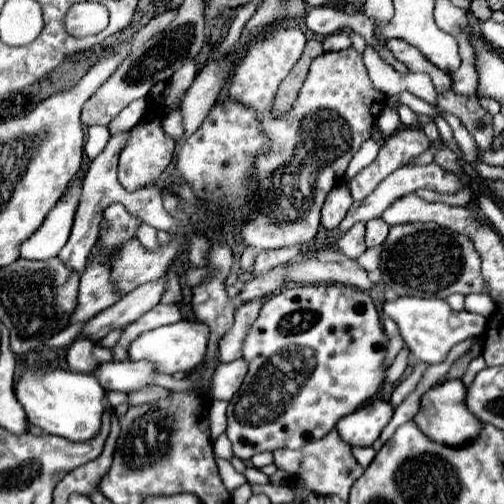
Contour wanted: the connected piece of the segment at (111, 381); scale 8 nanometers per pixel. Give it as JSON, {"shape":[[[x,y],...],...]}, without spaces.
{"shape":[[[111,360],[107,364],[99,364],[99,368],[95,368],[93,374],[105,390],[119,390],[119,392],[127,394],[131,390],[149,386],[157,372],[145,360],[141,360],[141,362]]]}

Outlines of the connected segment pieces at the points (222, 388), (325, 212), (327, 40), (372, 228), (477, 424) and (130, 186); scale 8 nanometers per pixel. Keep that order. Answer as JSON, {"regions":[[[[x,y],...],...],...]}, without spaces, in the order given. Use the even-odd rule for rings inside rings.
{"regions":[[[[233,360],[233,362],[219,362],[213,378],[211,378],[211,398],[213,400],[229,400],[241,386],[243,378],[247,374],[247,362],[245,360]]],[[[345,182],[337,184],[329,194],[327,194],[327,200],[323,204],[323,210],[321,210],[321,226],[325,226],[327,230],[333,230],[339,226],[339,222],[345,218],[347,210],[351,208],[353,204],[353,198],[351,198],[351,192],[347,188]]],[[[335,32],[323,38],[323,50],[343,50],[351,46],[351,38],[347,36],[347,32]]],[[[373,218],[367,222],[367,234],[365,234],[365,242],[367,242],[367,248],[373,248],[373,246],[379,246],[385,242],[389,234],[389,226],[381,220],[381,218]]],[[[459,378],[445,380],[443,384],[433,386],[421,396],[419,412],[415,414],[413,422],[417,428],[431,440],[447,446],[459,446],[469,440],[473,440],[481,430],[481,420],[475,420],[475,416],[465,408],[465,386]]],[[[157,110],[157,112],[149,114],[147,118],[143,118],[137,126],[133,126],[129,130],[129,140],[127,140],[127,144],[123,146],[123,150],[119,154],[119,182],[129,192],[135,192],[143,186],[153,184],[173,160],[175,140],[165,136],[161,120],[163,120],[163,114]]]]}

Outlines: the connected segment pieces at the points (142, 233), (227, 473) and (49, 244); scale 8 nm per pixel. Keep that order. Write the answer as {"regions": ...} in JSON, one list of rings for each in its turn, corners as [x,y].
{"regions":[[[[143,224],[143,228],[139,228],[139,234],[137,234],[137,240],[147,248],[147,250],[155,250],[159,248],[159,242],[157,242],[157,230]]],[[[215,456],[215,461],[223,484],[230,493],[247,482],[245,476],[238,473],[230,461],[217,456]]],[[[75,180],[73,186],[67,190],[67,194],[59,198],[55,208],[49,210],[37,232],[21,244],[21,254],[19,254],[21,258],[47,260],[61,252],[71,234],[71,224],[79,202],[79,194],[81,194],[81,182]]]]}

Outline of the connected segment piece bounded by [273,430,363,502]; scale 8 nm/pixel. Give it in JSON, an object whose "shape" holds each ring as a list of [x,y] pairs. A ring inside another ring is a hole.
{"shape":[[[331,430],[327,436],[311,442],[311,444],[305,444],[299,450],[287,450],[287,448],[275,450],[273,456],[275,456],[277,468],[291,474],[291,478],[297,478],[299,482],[303,482],[305,488],[309,488],[313,494],[339,496],[345,502],[349,496],[349,488],[363,474],[363,468],[357,464],[357,460],[351,454],[351,446],[339,438],[337,430]]]}

